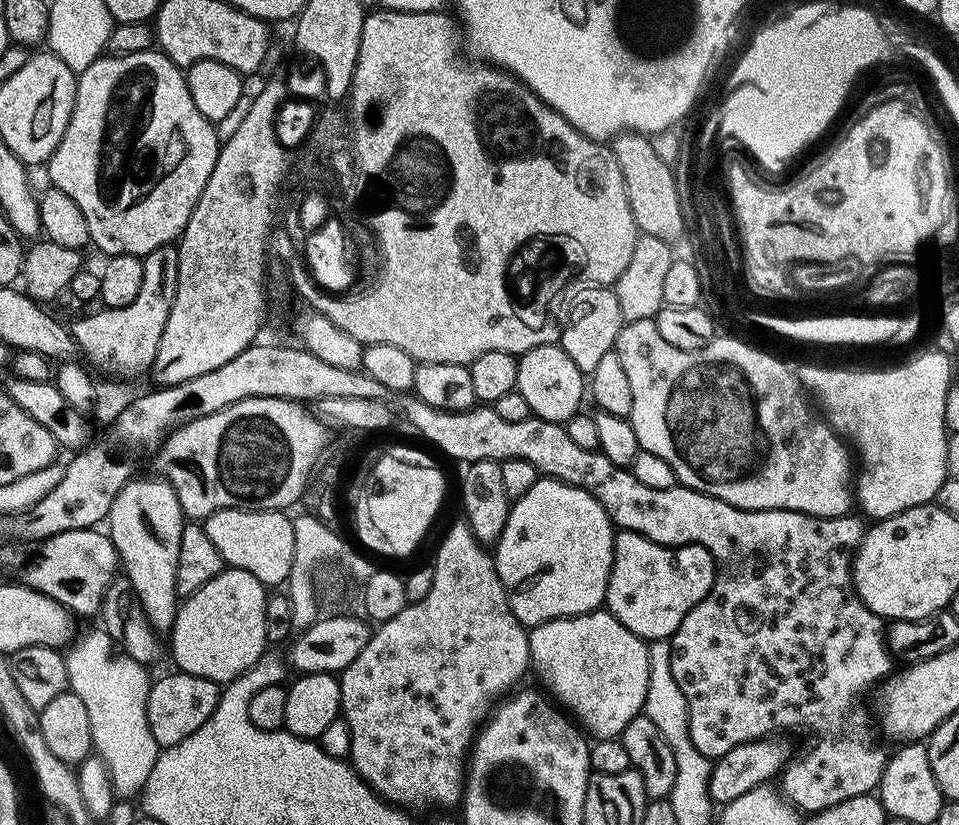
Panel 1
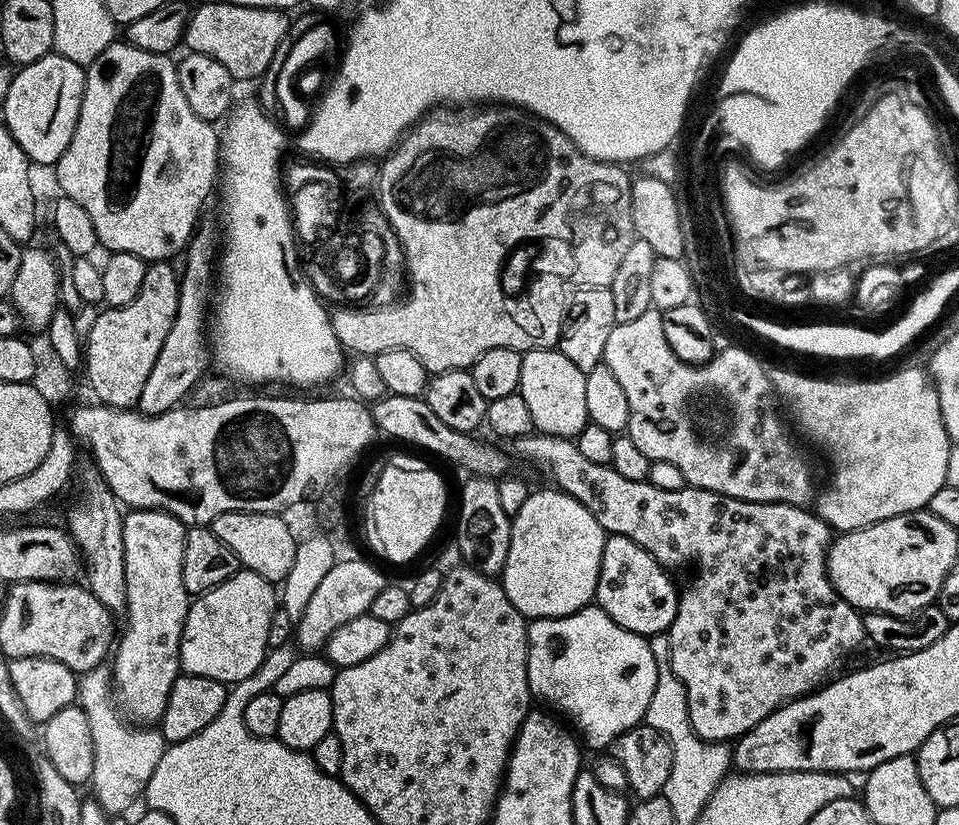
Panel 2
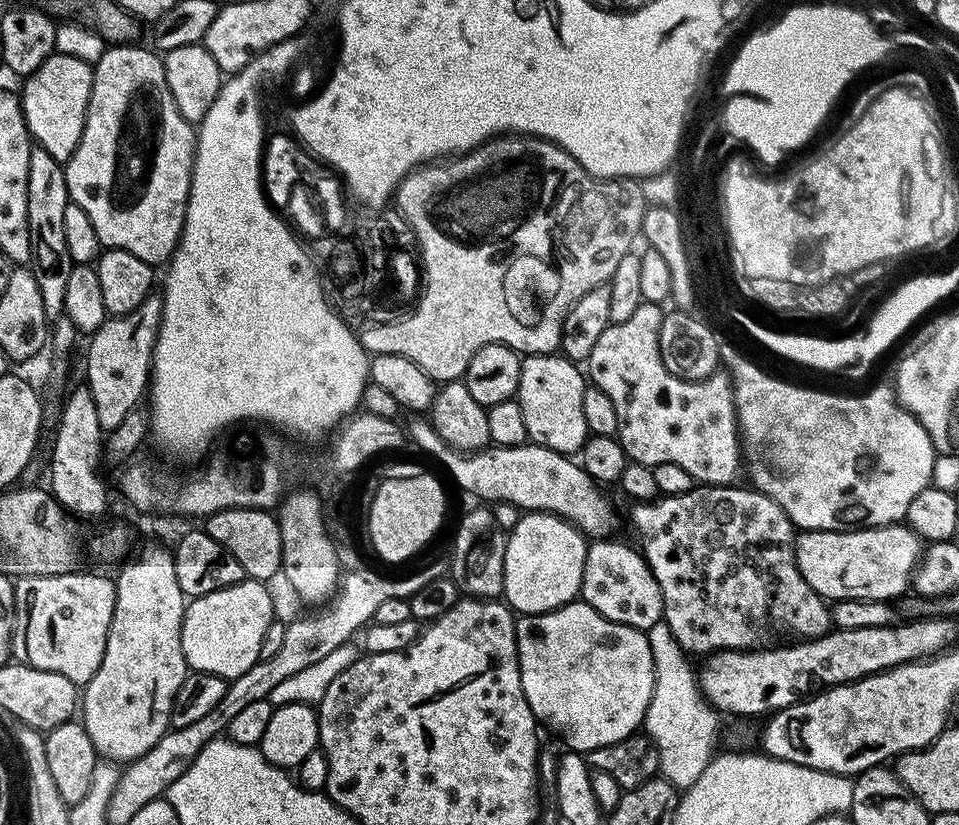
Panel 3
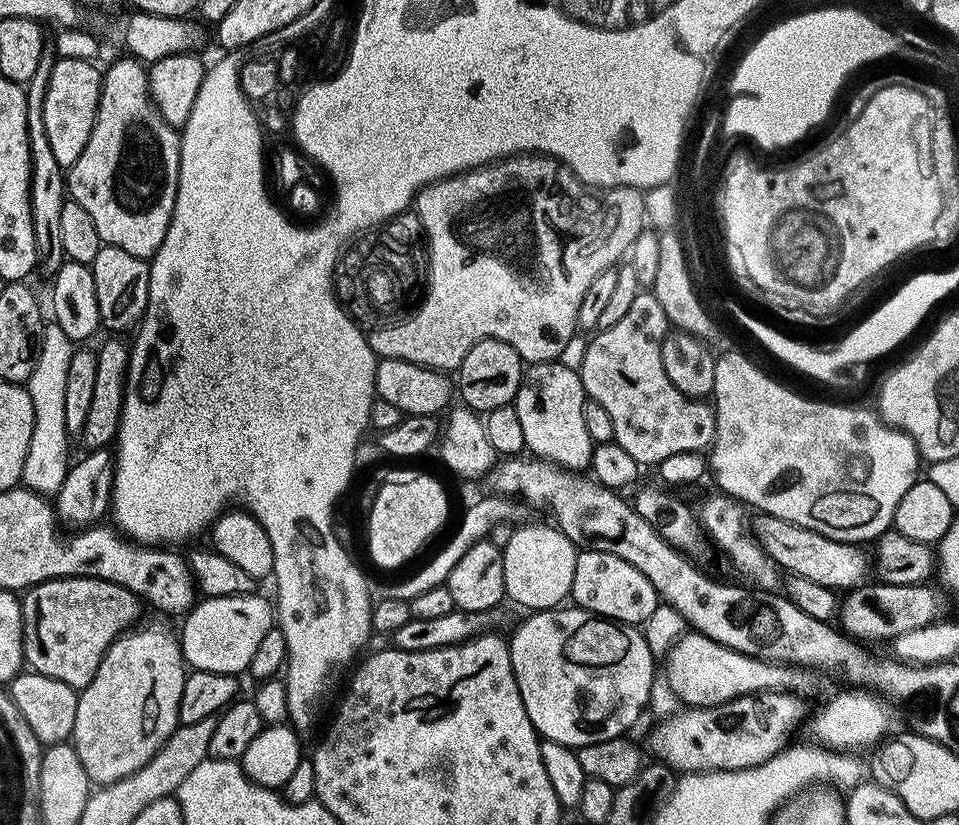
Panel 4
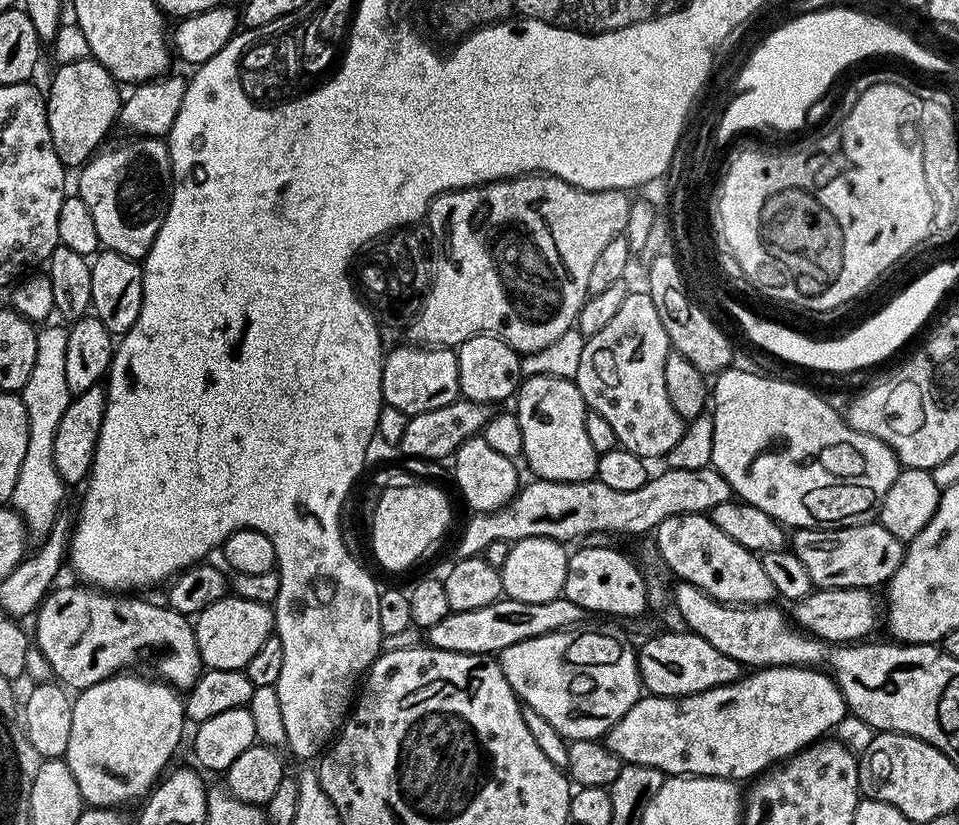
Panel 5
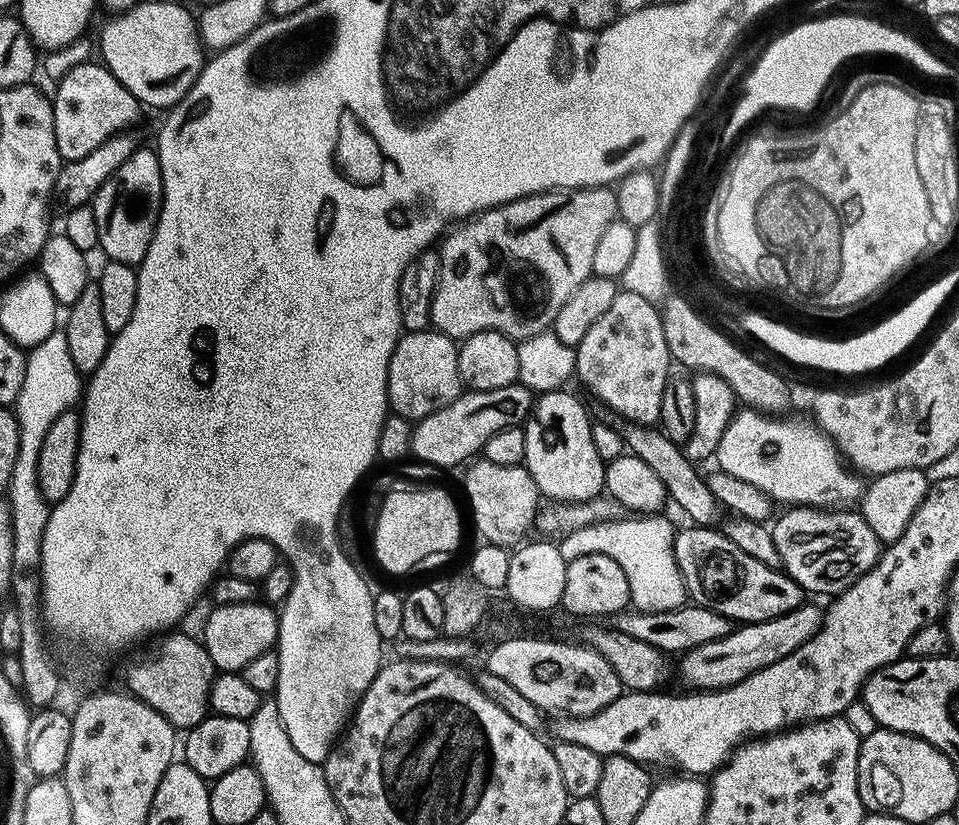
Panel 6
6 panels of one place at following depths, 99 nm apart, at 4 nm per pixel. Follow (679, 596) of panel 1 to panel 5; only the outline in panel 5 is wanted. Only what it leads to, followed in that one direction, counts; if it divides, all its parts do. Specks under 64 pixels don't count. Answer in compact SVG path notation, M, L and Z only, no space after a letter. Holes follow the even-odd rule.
M580 548L568 557L566 566L566 582L563 595L570 598L578 606L582 606L589 614L605 612L608 616L636 616L644 607L649 607L650 586L644 582L639 568L628 556L623 556L616 548Z

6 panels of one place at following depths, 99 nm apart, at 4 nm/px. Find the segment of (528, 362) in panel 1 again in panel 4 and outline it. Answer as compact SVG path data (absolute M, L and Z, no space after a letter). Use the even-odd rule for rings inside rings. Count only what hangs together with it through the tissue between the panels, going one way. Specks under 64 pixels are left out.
M547 360L541 364L528 364L524 370L524 377L514 401L518 410L518 419L522 422L522 434L526 437L525 449L533 457L549 460L559 468L569 470L584 470L592 463L593 443L590 433L586 430L586 421L582 418L582 406L586 399L584 387L580 381L580 373L565 362Z

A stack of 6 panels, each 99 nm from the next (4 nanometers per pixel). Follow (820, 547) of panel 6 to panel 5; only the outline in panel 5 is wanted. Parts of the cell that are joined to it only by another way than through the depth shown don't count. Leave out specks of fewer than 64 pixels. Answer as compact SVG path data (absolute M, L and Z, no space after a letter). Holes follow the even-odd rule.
M874 520L872 522L870 521L863 521L859 523L862 524L860 526L858 526L859 524L844 524L828 529L799 528L793 531L790 538L791 551L804 564L815 589L865 588L872 590L875 589L874 586L878 584L880 586L885 585L891 580L893 574L897 572L898 566L904 560L906 551L905 543L895 538L894 534L891 534L890 530L886 530L879 522Z

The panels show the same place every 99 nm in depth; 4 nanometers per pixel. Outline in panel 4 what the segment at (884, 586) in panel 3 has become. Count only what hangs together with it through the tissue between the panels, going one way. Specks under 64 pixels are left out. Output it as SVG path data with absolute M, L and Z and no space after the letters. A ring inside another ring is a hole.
M763 514L751 521L750 527L756 541L770 554L772 561L785 573L801 576L816 582L819 586L835 590L851 590L865 583L864 575L868 572L868 556L863 547L854 544L843 544L826 538L809 528L786 522Z

